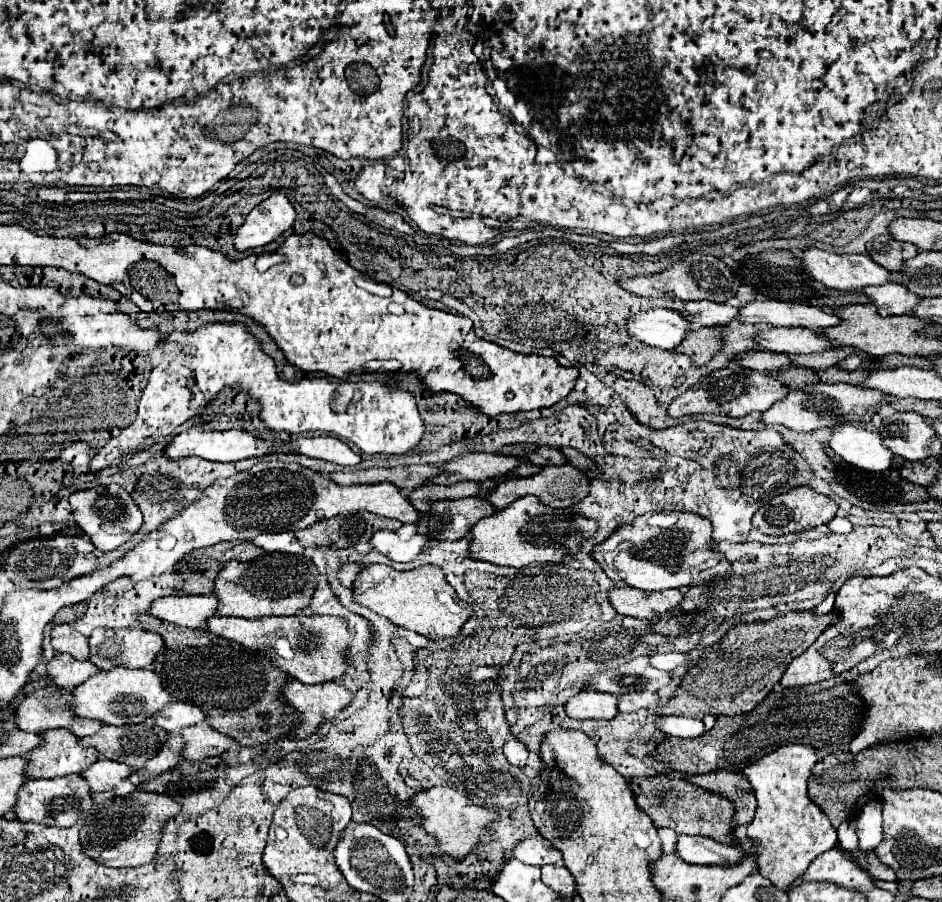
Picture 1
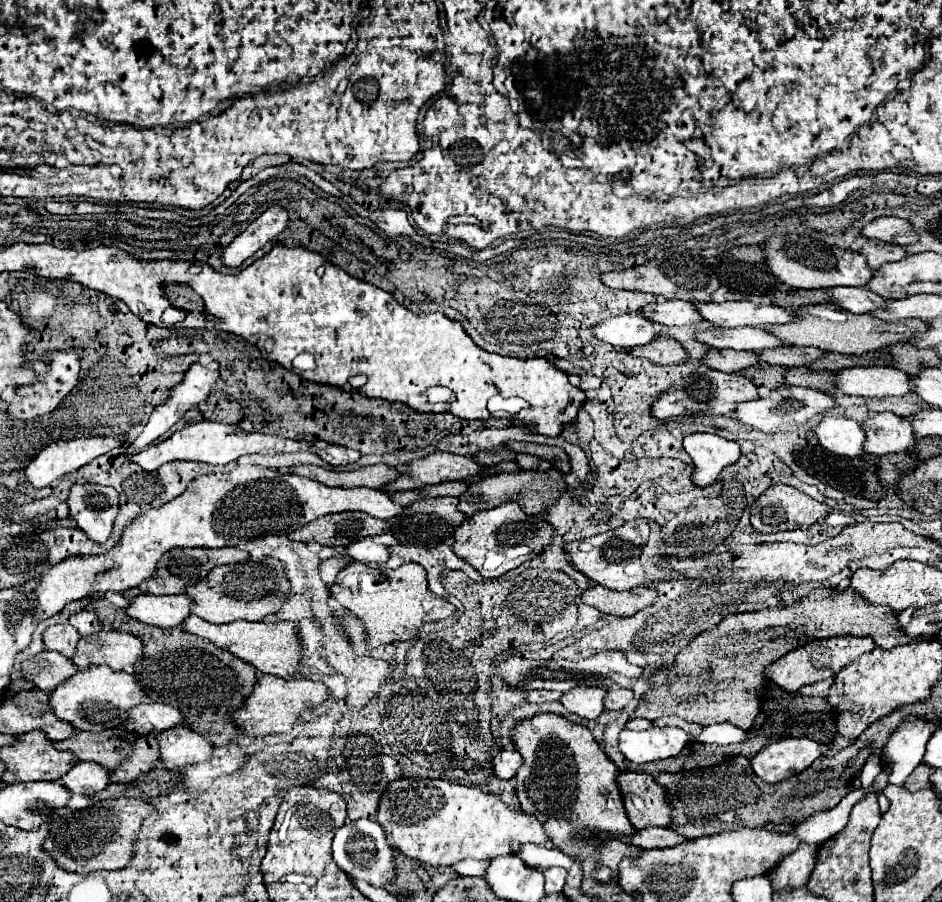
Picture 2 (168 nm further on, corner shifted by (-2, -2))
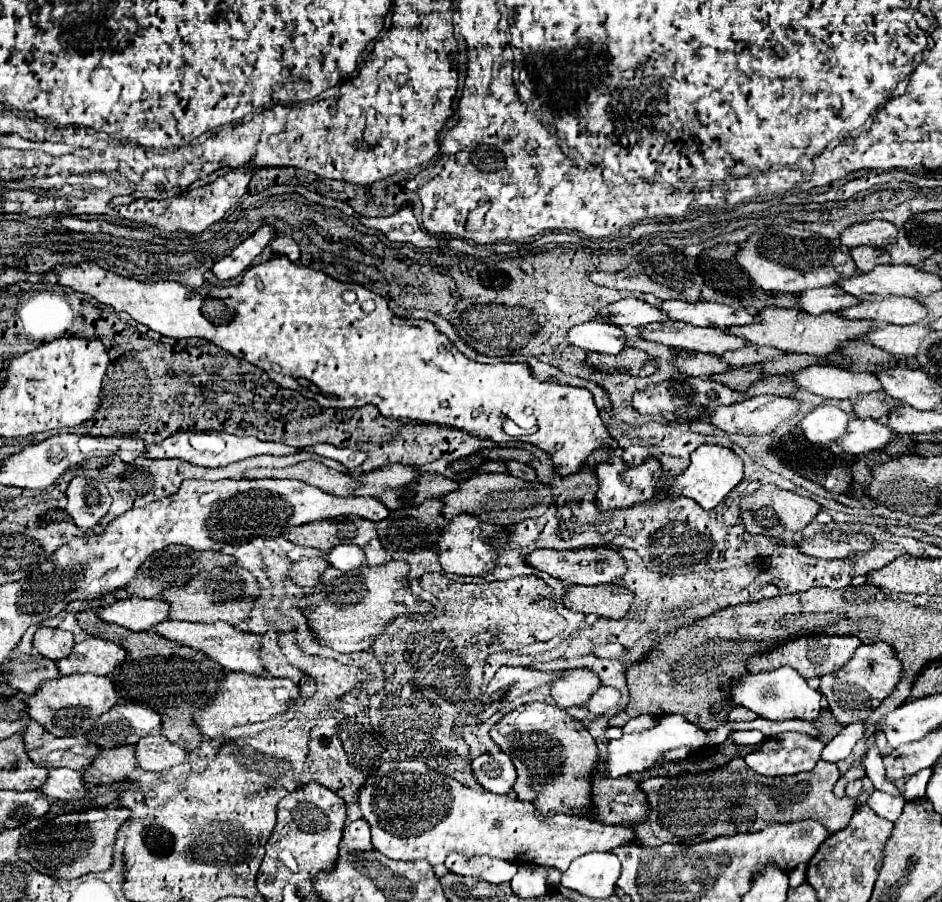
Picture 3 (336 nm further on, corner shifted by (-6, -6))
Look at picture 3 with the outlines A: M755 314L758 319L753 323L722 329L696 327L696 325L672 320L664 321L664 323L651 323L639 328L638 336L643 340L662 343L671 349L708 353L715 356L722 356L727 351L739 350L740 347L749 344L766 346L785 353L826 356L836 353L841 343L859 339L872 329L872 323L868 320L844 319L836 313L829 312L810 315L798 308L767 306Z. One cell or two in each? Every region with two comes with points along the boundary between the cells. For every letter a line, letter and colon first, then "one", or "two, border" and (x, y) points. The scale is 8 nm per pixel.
A: two, border (721, 329), (740, 336), (750, 343)

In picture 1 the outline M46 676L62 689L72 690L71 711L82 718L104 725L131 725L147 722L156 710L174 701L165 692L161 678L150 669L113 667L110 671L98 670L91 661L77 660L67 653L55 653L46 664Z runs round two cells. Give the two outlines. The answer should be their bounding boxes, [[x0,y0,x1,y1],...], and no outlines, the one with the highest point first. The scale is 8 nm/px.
[[46,653,98,690],[71,667,174,725]]

